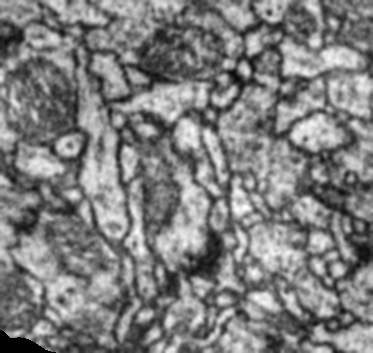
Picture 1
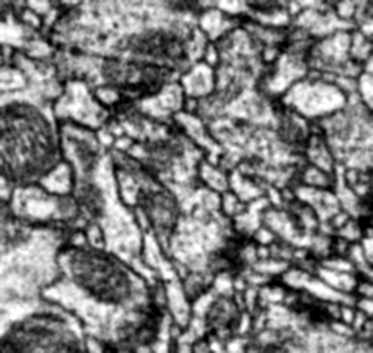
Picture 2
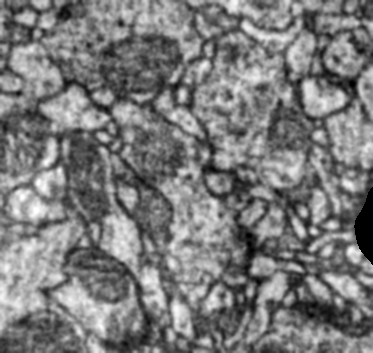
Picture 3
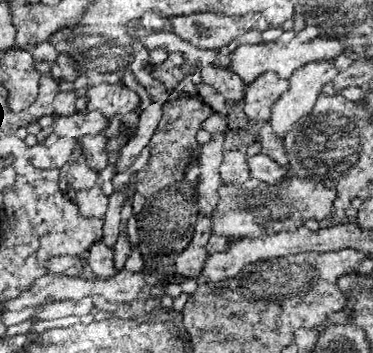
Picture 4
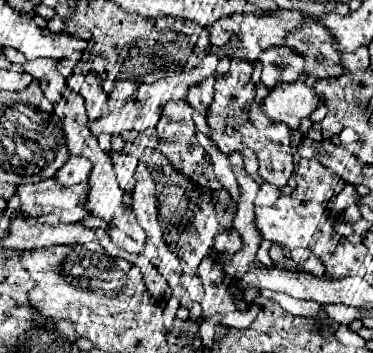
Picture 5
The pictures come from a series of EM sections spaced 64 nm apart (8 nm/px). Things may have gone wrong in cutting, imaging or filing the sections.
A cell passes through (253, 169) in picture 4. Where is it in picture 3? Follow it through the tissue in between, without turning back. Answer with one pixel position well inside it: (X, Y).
(54, 184)

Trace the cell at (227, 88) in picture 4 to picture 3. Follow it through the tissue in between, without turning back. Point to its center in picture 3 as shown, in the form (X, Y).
(104, 98)

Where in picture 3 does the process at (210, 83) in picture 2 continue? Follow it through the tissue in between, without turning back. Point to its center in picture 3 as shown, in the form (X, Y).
(196, 73)

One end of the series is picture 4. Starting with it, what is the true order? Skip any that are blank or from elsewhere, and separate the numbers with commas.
4, 5, 1, 2, 3

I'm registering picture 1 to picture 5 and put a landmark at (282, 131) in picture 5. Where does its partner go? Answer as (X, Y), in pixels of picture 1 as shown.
(290, 157)

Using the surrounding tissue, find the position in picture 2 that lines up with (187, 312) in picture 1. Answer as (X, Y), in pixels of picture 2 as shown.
(222, 307)

